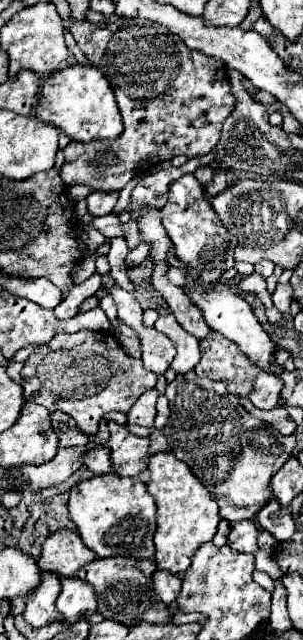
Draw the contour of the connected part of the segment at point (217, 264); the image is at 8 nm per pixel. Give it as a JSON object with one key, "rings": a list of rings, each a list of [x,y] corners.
{"rings":[[[184,175],[170,185],[168,203],[162,207],[162,225],[168,237],[174,243],[176,255],[180,261],[192,265],[200,271],[202,281],[214,283],[226,269],[234,267],[234,249],[236,239],[228,233],[228,229],[220,223],[214,207],[204,195],[202,185],[194,175]]]}

